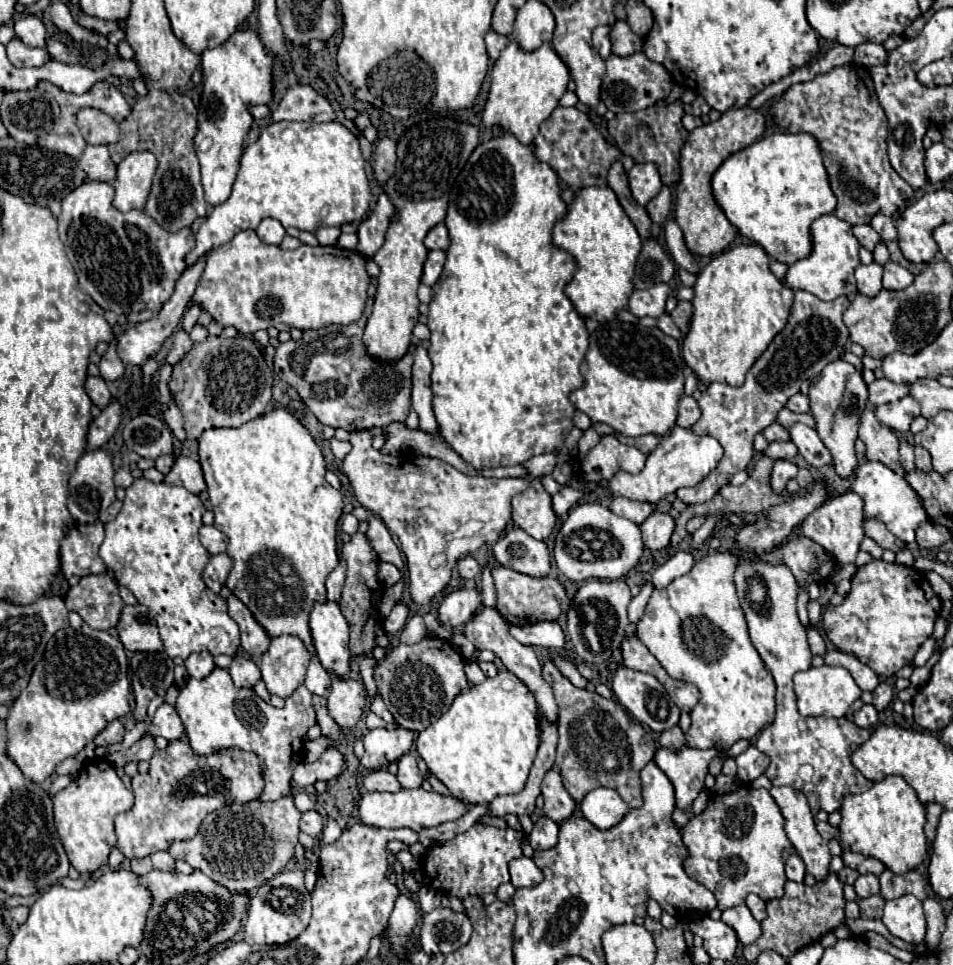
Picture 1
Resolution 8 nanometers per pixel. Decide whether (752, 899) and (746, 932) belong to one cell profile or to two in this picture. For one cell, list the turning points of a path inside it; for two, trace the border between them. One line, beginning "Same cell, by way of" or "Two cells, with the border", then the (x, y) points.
Two cells, with the border (745, 903), (749, 907), (751, 914), (753, 914), (753, 916), (760, 923)

